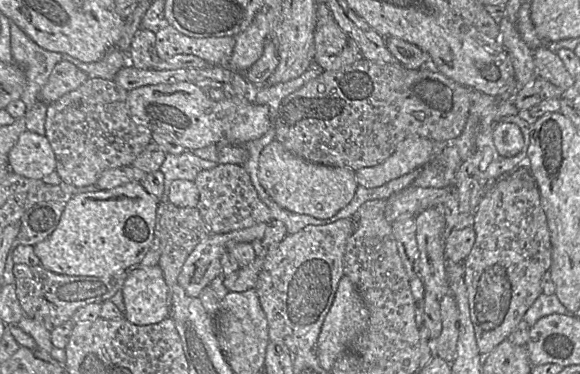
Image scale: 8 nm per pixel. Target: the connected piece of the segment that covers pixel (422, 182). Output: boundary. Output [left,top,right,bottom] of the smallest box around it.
[328,142,460,224]

